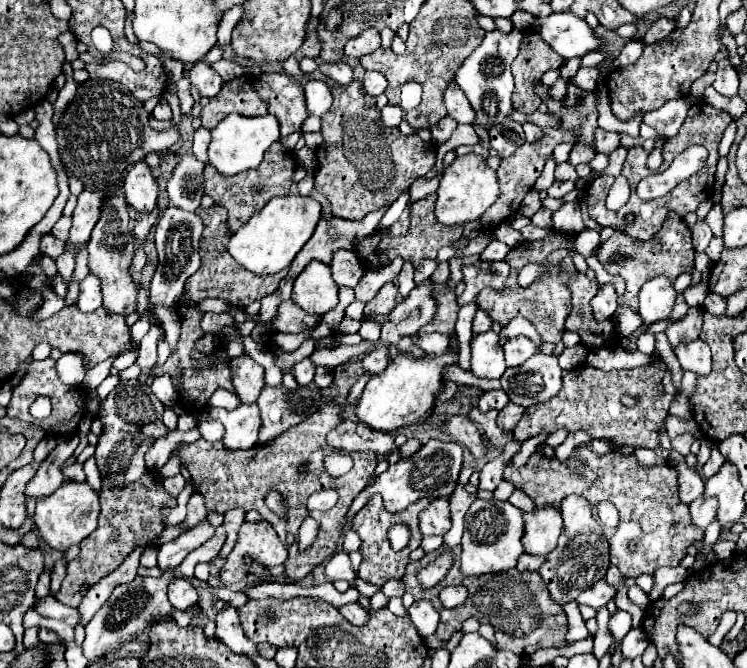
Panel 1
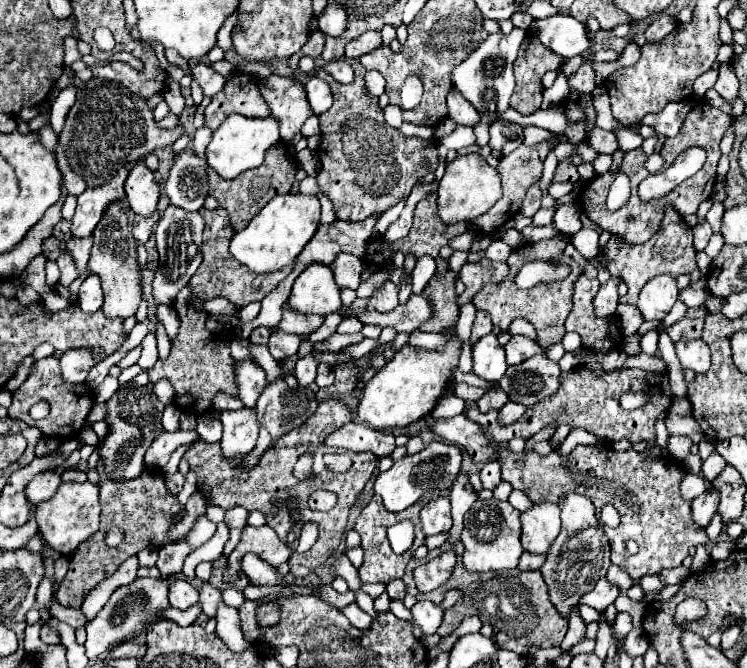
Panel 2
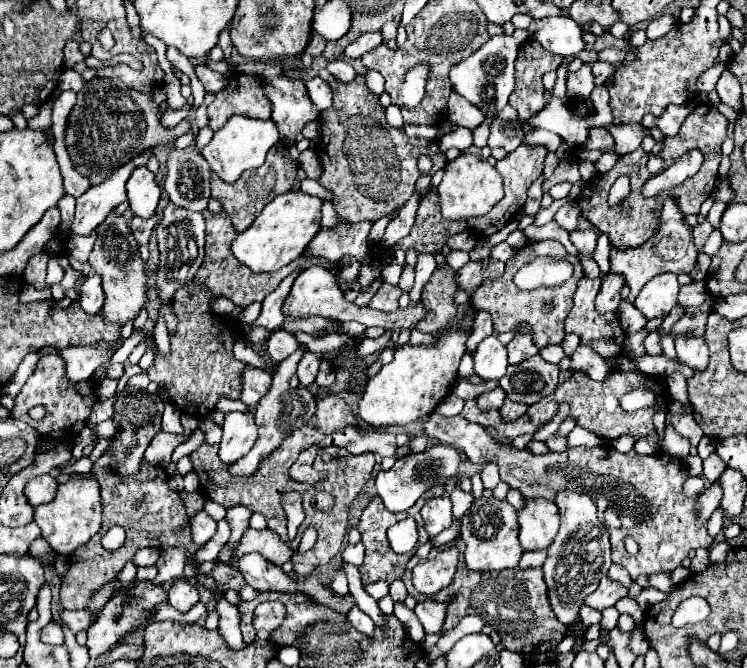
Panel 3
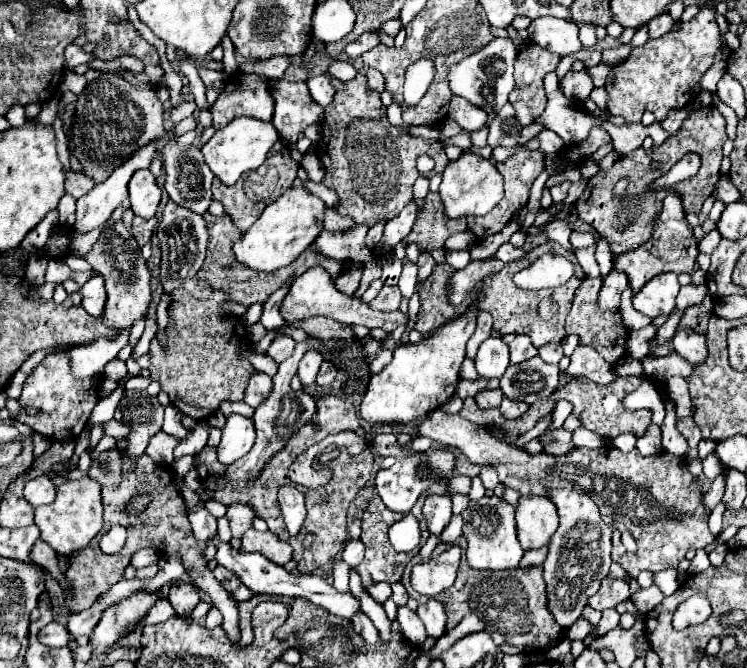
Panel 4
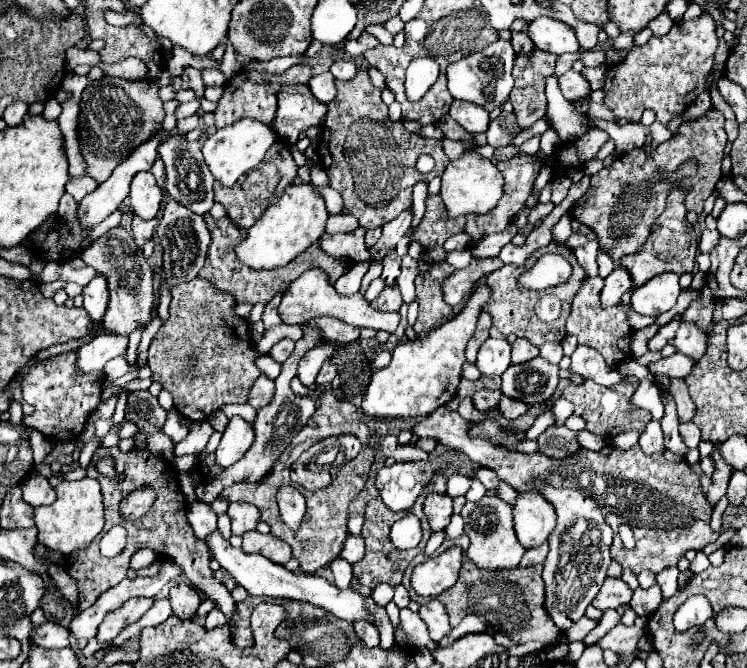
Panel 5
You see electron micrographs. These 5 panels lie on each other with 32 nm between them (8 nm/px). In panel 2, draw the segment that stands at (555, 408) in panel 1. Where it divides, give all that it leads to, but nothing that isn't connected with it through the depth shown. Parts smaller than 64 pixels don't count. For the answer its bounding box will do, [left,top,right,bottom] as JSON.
[464,368,672,446]

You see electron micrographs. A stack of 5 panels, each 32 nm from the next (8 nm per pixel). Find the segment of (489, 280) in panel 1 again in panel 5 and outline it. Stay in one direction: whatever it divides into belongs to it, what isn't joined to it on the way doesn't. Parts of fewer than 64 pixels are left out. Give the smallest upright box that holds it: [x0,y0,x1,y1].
[442,258,502,306]

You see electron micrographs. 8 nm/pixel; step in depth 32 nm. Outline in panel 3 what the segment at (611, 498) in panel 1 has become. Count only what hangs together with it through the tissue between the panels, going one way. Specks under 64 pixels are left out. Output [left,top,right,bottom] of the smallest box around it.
[422,412,714,580]

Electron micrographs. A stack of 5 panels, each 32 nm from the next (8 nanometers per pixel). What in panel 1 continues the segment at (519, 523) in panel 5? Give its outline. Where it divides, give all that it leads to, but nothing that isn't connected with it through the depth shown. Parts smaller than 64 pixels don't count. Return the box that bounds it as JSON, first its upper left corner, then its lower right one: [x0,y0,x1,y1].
[522,506,562,556]

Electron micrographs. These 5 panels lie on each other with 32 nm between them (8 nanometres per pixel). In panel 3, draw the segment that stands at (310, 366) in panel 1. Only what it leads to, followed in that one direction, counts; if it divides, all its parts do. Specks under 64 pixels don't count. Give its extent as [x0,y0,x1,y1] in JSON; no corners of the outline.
[296,352,322,386]

